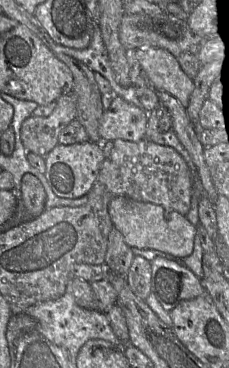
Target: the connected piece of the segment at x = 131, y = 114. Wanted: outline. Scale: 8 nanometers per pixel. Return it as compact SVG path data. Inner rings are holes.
M114 95L107 110L104 110L99 122L99 136L106 157L113 141L122 139L138 142L146 137L148 112L118 95Z

